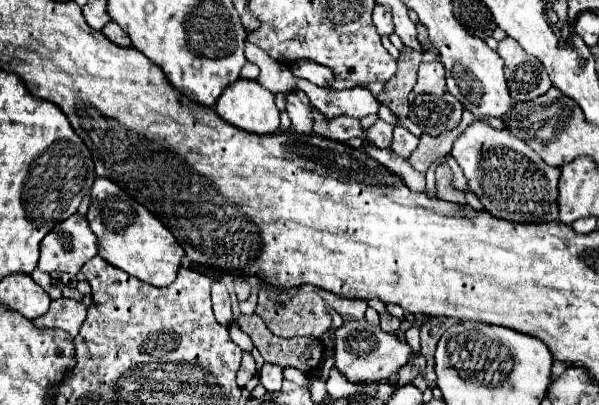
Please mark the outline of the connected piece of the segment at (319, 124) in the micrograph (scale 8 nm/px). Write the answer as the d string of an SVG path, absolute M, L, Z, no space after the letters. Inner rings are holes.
M312 110L312 116L314 116L314 132L318 136L332 138L336 142L348 142L354 136L358 136L362 140L366 138L364 136L364 128L362 128L362 124L360 124L358 118L340 116L340 118L326 120L318 110Z

